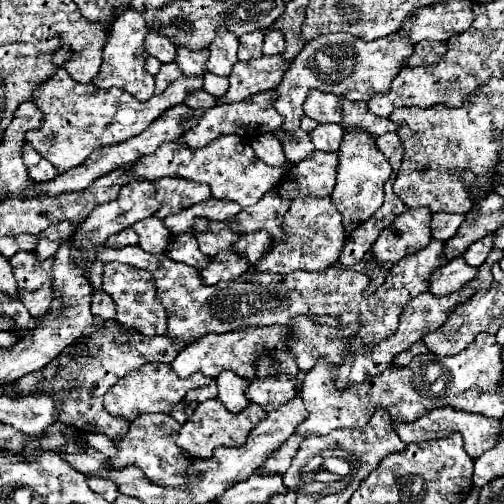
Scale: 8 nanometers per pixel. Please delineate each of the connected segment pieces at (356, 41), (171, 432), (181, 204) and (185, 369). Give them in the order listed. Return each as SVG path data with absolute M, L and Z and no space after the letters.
M330 34L320 36L312 42L308 42L302 52L296 56L294 62L290 62L288 70L282 76L280 86L276 86L276 100L272 100L272 106L286 118L284 124L286 132L298 136L298 142L284 144L286 160L294 160L298 164L308 154L312 154L312 142L306 132L300 130L300 118L302 118L302 104L308 98L308 92L312 88L332 92L332 94L344 94L348 100L368 100L374 92L388 92L390 82L396 78L396 74L402 70L402 60L412 54L412 44L402 38L400 34L384 36L372 42L364 42L358 36L352 34Z
M142 414L130 424L128 434L124 434L124 438L112 440L118 452L114 458L108 458L106 466L124 468L132 464L132 466L138 466L144 472L144 476L152 482L184 488L184 470L192 464L192 458L176 446L174 438L178 430L180 430L180 424L170 414Z
M158 178L154 180L158 200L162 202L156 216L164 220L170 214L180 214L192 204L208 200L212 194L208 184L198 184L188 178Z
M264 326L264 328L246 328L246 330L236 330L228 334L206 334L204 338L190 342L180 350L180 354L172 360L172 370L180 378L188 378L194 372L202 372L206 376L216 378L216 374L224 370L232 370L242 378L254 378L254 362L262 350L286 350L286 340L288 340L288 330L278 328L278 326Z

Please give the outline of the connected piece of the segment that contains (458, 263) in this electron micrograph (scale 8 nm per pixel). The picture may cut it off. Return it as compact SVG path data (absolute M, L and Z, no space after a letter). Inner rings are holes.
M454 258L452 262L440 266L432 276L430 276L430 292L436 296L446 296L452 292L458 292L466 282L470 282L476 276L474 266L468 266L464 258Z

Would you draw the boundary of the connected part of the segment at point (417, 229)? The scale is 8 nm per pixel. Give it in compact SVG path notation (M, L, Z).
M408 208L404 214L396 216L392 226L382 230L372 244L374 262L380 262L380 266L396 264L400 258L426 248L432 240L430 220L432 212L426 208Z

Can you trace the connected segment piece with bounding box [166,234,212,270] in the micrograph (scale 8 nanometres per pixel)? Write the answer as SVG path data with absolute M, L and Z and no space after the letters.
M180 234L174 236L174 240L168 244L166 254L174 260L174 262L184 262L188 266L194 266L198 270L202 270L204 266L210 266L210 258L206 254L200 252L196 236L194 234Z

